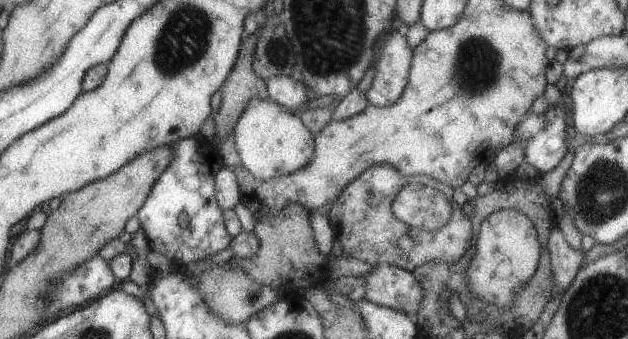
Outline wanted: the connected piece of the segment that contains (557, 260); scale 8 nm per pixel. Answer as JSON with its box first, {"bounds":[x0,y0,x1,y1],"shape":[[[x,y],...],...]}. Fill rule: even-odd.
{"bounds":[547,223,584,297],"shape":[[[558,223],[549,233],[547,246],[551,255],[553,269],[553,293],[551,297],[573,283],[578,270],[581,268],[584,252],[573,249],[564,236],[564,232]]]}

